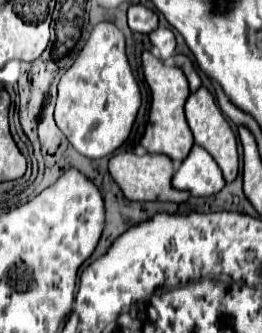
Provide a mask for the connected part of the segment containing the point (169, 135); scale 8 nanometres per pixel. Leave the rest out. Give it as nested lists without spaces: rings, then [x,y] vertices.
[[[150,51],[142,53],[142,67],[144,67],[146,83],[150,85],[150,91],[152,91],[152,105],[150,105],[148,125],[146,125],[144,137],[140,139],[140,145],[148,149],[148,153],[166,153],[176,165],[180,165],[188,157],[194,145],[194,137],[184,117],[184,103],[190,95],[186,75],[178,67],[166,67]]]

